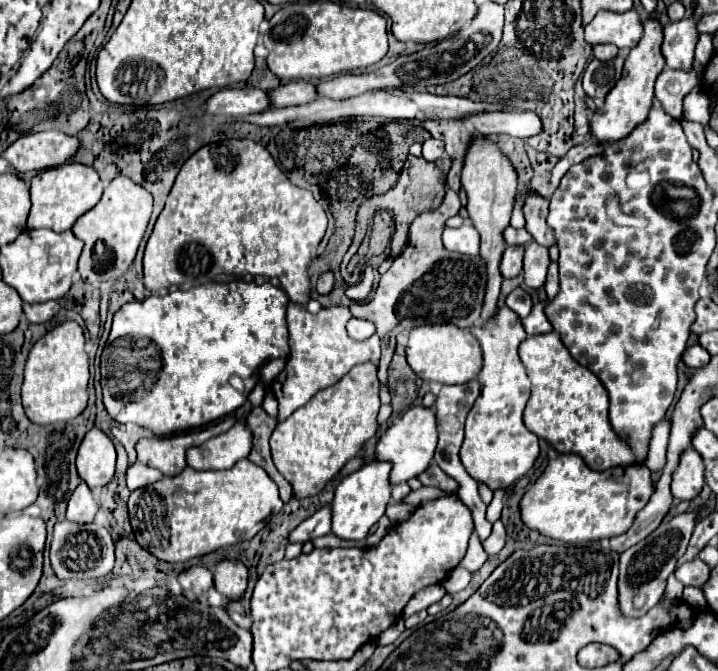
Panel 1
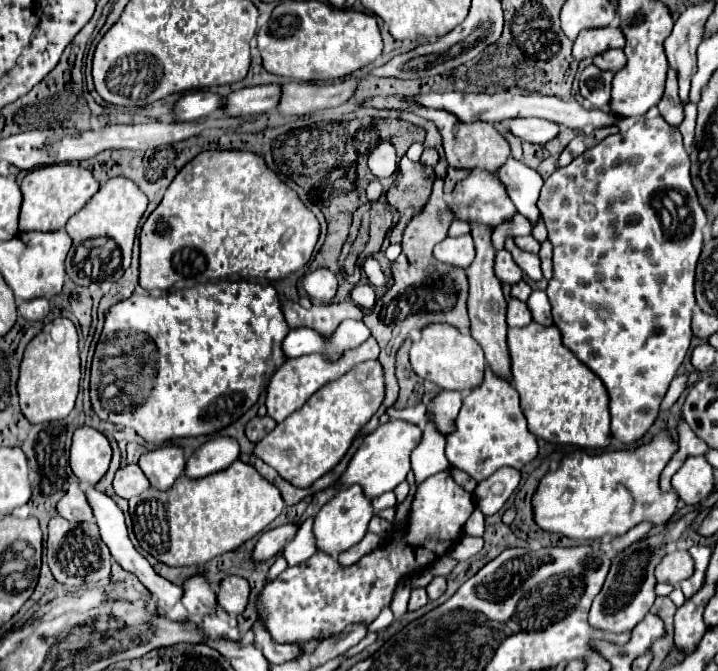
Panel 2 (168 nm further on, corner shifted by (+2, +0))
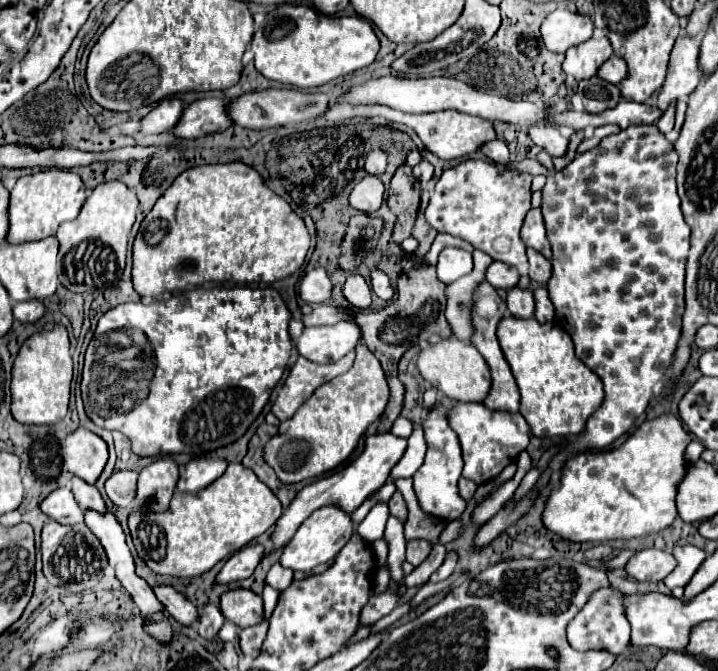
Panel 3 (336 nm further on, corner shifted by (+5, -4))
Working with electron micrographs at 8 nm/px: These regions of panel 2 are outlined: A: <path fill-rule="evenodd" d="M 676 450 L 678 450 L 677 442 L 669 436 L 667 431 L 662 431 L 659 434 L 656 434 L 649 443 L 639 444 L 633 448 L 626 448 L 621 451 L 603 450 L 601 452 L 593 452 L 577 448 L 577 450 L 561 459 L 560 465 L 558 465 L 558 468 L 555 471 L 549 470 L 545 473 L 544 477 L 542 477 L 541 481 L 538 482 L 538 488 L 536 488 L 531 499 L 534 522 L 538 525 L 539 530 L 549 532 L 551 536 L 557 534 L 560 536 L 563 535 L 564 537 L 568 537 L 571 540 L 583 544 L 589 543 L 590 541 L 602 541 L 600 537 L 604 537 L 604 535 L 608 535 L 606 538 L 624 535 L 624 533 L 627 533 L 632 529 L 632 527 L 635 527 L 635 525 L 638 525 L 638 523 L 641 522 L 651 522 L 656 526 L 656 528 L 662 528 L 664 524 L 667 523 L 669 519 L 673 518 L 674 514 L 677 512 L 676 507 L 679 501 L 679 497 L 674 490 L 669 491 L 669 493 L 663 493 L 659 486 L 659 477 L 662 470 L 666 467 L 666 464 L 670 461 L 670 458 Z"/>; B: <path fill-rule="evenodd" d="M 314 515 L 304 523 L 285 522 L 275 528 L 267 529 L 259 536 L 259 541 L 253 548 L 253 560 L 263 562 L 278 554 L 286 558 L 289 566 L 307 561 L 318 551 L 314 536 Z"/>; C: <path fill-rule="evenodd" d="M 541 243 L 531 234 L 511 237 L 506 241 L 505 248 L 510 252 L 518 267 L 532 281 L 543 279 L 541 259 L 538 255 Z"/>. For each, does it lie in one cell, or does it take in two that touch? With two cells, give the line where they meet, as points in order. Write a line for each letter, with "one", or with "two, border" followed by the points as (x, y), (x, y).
A: one
B: two, border (301, 525), (283, 548), (281, 554)
C: two, border (514, 237), (513, 241), (520, 248), (537, 254)

